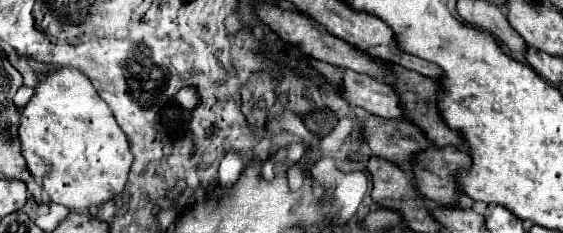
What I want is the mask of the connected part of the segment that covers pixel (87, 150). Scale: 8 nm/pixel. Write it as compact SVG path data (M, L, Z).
M67 66L61 70L51 70L43 78L39 78L35 94L21 110L19 142L29 172L41 180L45 192L49 194L49 200L75 210L87 210L89 206L99 206L111 200L113 198L111 190L123 190L133 162L127 138L119 128L119 124L115 122L115 116L105 104L105 100L97 96L97 90L93 88L91 80L81 70Z

